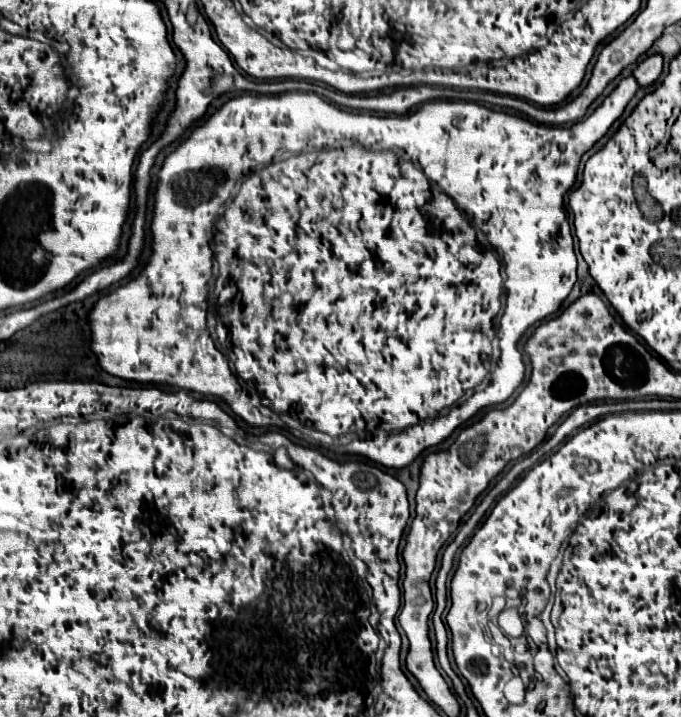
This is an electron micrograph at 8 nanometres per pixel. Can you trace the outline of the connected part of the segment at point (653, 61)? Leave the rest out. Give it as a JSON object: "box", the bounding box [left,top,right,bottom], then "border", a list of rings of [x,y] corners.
{"box":[632,53,662,87],"border":[[[656,53],[656,55],[646,57],[642,63],[638,63],[632,75],[638,87],[650,87],[660,77],[660,73],[662,73],[662,57]]]}

